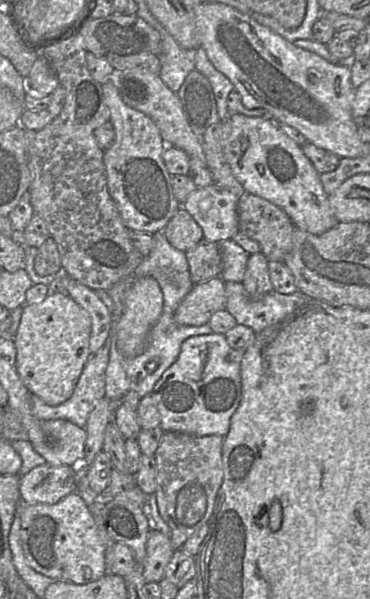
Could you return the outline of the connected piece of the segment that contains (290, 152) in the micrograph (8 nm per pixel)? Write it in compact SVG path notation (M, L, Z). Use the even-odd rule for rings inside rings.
M233 114L219 123L219 141L233 175L246 193L257 195L276 205L288 215L297 229L311 234L320 235L337 225L339 221L331 209L320 174L304 155L302 147L289 138L280 127L263 118Z

